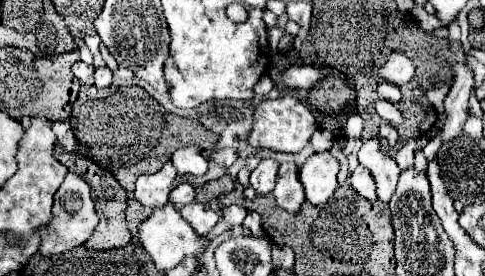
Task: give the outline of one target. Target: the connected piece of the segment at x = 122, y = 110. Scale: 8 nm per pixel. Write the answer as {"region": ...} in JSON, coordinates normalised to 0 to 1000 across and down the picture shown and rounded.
{"region":[[[165,315],[161,359],[148,388],[144,453],[165,518],[165,554],[206,605],[227,612],[247,670],[268,699],[260,793],[264,822],[285,837],[285,815],[297,808],[313,764],[276,728],[276,663],[289,634],[322,627],[351,583],[355,554],[371,533],[412,525],[412,540],[441,540],[441,482],[429,475],[408,431],[379,431],[359,409],[346,409],[322,359],[313,359],[293,315],[235,315],[198,322]]]}

